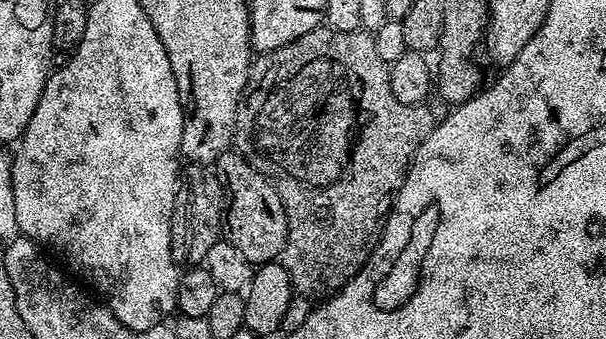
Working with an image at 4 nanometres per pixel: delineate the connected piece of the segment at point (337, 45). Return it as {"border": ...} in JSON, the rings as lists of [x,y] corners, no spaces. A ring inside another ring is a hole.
{"border":[[[324,24],[316,26],[311,32],[299,36],[299,40],[278,50],[262,53],[252,63],[251,70],[250,80],[245,85],[241,103],[237,106],[237,124],[233,128],[235,150],[273,185],[275,192],[281,197],[289,235],[281,250],[279,261],[287,268],[294,291],[310,300],[324,300],[342,290],[364,268],[365,261],[379,241],[383,223],[393,208],[393,200],[397,197],[397,190],[403,184],[410,162],[423,144],[423,140],[427,140],[427,136],[433,131],[435,117],[433,118],[432,112],[428,110],[428,105],[408,106],[399,104],[399,100],[395,100],[395,92],[391,92],[389,83],[389,66],[383,60],[379,60],[373,35],[364,29],[355,32],[339,32]]]}

